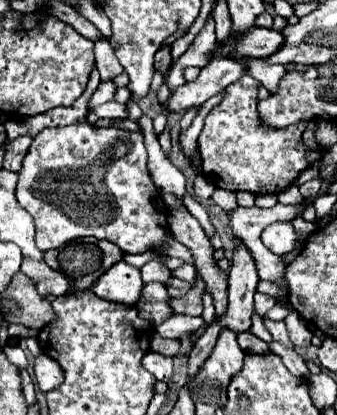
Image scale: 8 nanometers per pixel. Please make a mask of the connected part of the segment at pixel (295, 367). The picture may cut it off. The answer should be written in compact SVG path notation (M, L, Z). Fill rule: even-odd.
M272 341L270 351L279 355L287 369L296 377L307 379L310 372L304 359L294 350L284 347L282 344Z

